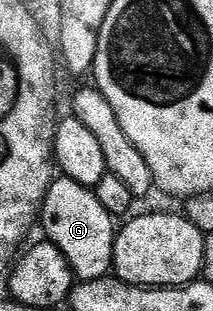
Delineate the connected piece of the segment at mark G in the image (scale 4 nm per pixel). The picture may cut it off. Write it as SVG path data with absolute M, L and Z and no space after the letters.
M62 175L54 179L52 186L47 190L45 201L41 203L40 227L45 227L48 243L53 244L67 258L73 268L74 277L78 281L103 279L113 272L113 243L117 237L115 218L103 210L103 202L99 202L96 191L84 188L79 182Z

